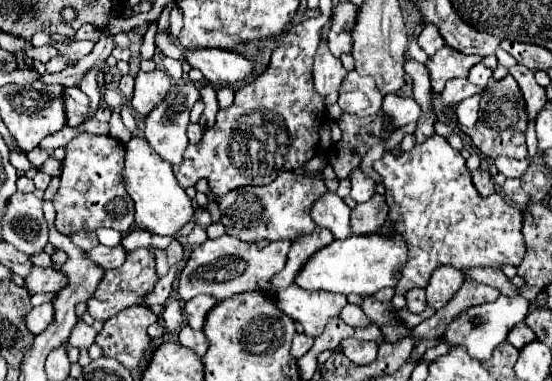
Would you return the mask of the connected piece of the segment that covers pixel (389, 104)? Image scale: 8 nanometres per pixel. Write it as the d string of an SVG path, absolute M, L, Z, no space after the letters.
M398 94L384 96L382 114L388 114L394 118L394 126L406 126L410 122L416 122L422 116L422 108L414 98L404 98Z

